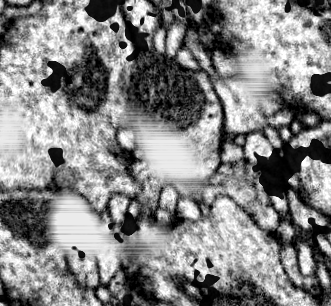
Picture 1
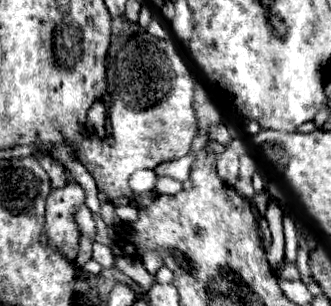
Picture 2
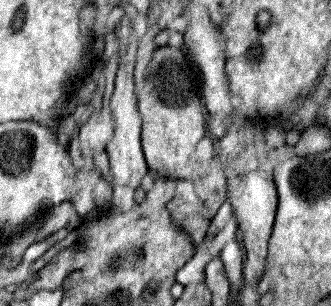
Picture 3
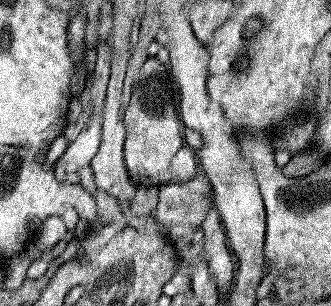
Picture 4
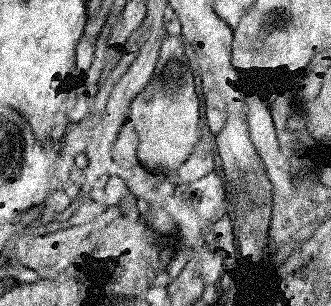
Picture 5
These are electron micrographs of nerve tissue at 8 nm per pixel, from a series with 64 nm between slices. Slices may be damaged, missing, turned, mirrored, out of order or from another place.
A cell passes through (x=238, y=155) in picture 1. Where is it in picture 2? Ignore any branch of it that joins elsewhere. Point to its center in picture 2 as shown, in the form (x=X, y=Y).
(x=219, y=133)

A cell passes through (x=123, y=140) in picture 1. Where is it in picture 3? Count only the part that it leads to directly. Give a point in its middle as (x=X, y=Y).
(x=218, y=125)

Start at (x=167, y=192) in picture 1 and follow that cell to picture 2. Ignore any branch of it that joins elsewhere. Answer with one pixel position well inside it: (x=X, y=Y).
(x=144, y=181)

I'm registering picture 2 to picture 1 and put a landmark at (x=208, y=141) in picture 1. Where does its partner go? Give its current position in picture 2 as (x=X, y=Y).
(x=189, y=119)

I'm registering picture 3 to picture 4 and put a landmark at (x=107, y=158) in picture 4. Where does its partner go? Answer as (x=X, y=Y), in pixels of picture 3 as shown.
(x=124, y=147)

